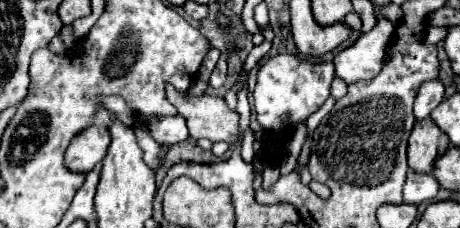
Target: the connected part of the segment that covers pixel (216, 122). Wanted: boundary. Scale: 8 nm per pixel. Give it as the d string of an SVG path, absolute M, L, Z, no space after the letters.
M166 88L166 96L176 106L178 114L186 118L192 138L208 138L212 142L226 142L230 146L242 140L238 112L230 110L222 98L208 94L188 98L186 94L178 94L174 88Z

